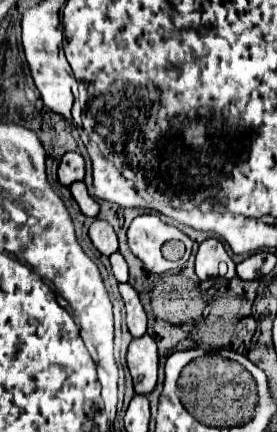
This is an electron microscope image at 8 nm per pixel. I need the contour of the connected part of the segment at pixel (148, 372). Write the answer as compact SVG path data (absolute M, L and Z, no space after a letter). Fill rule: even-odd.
M144 334L128 346L128 368L134 378L136 394L150 394L156 388L158 380L158 350L156 342Z

